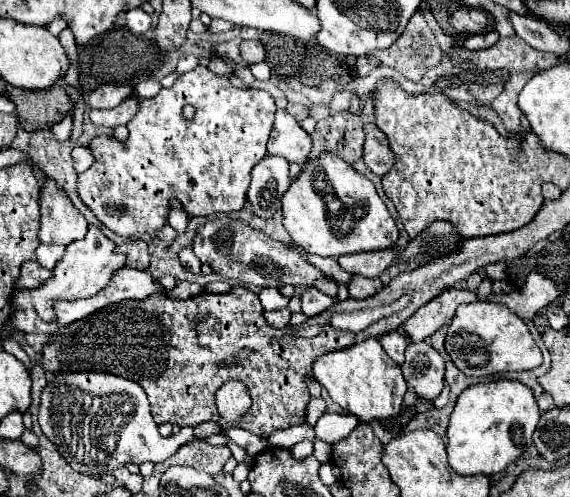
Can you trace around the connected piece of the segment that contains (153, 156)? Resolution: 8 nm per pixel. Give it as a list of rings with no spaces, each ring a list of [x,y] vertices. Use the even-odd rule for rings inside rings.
[[[197,66],[195,70],[179,76],[171,88],[161,88],[157,96],[137,98],[137,102],[139,110],[135,118],[127,122],[127,142],[99,136],[89,144],[95,164],[79,174],[77,190],[93,214],[115,234],[135,238],[145,232],[155,232],[167,222],[171,198],[177,198],[189,216],[241,210],[245,206],[251,170],[267,156],[265,146],[275,120],[275,102],[269,92],[235,88],[225,76],[217,76],[207,68]],[[185,106],[195,108],[195,116],[191,120],[183,116]]]

